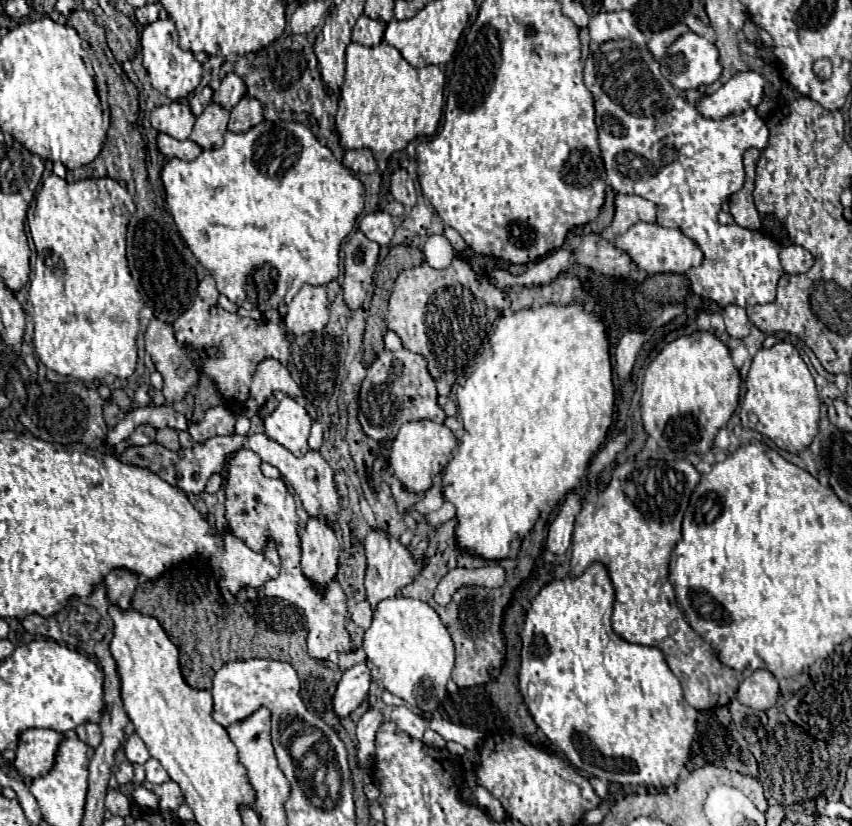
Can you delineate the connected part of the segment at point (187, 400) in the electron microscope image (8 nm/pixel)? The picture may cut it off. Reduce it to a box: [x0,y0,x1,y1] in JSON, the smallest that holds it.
[169,393,194,425]

